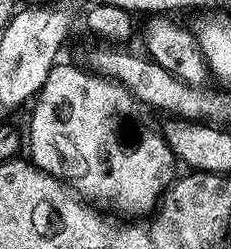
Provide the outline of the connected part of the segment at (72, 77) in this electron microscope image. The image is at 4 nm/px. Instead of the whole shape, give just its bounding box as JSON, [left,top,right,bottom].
[28,60,176,188]

